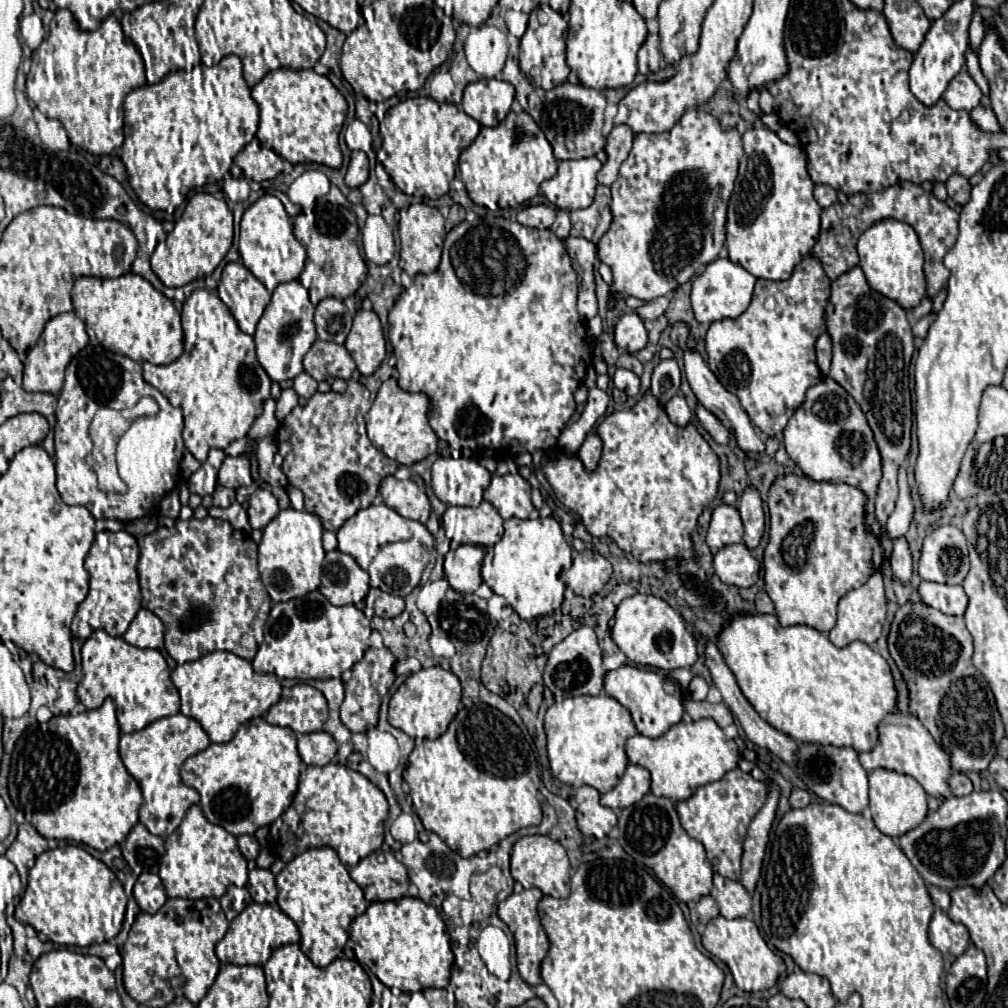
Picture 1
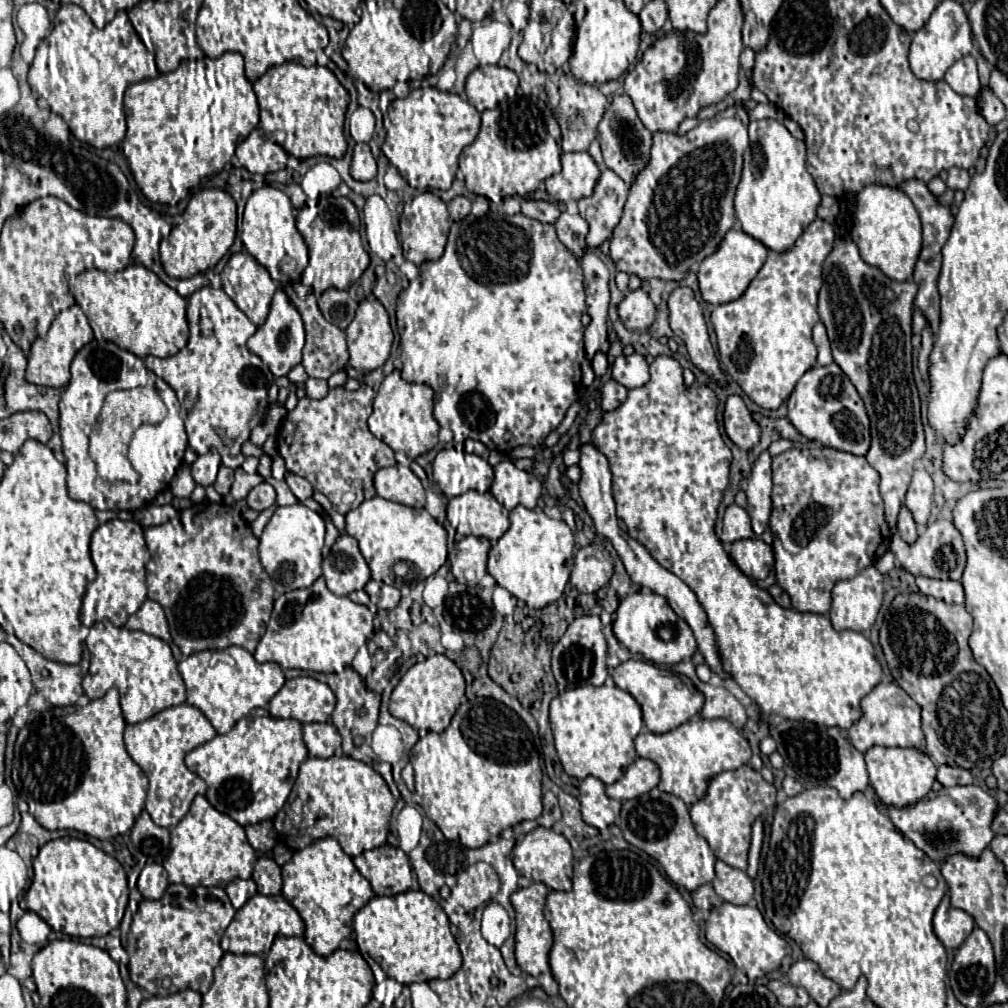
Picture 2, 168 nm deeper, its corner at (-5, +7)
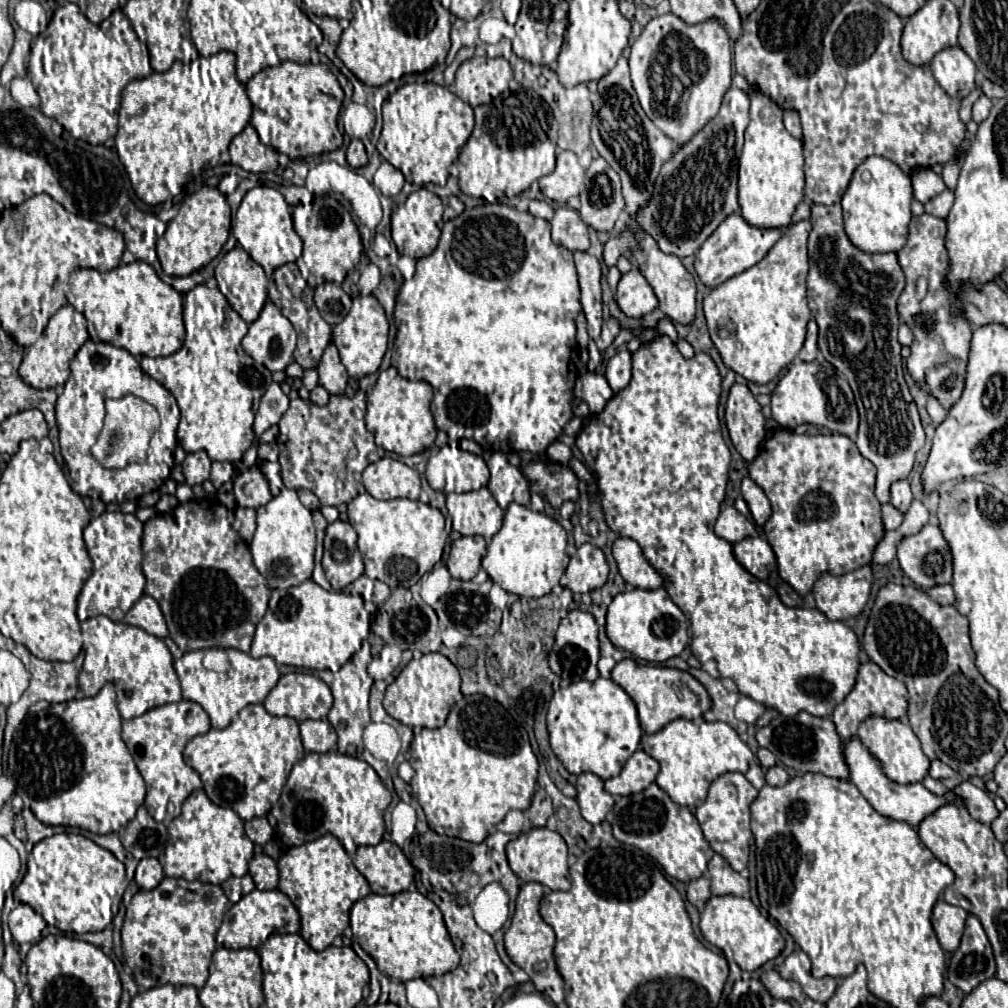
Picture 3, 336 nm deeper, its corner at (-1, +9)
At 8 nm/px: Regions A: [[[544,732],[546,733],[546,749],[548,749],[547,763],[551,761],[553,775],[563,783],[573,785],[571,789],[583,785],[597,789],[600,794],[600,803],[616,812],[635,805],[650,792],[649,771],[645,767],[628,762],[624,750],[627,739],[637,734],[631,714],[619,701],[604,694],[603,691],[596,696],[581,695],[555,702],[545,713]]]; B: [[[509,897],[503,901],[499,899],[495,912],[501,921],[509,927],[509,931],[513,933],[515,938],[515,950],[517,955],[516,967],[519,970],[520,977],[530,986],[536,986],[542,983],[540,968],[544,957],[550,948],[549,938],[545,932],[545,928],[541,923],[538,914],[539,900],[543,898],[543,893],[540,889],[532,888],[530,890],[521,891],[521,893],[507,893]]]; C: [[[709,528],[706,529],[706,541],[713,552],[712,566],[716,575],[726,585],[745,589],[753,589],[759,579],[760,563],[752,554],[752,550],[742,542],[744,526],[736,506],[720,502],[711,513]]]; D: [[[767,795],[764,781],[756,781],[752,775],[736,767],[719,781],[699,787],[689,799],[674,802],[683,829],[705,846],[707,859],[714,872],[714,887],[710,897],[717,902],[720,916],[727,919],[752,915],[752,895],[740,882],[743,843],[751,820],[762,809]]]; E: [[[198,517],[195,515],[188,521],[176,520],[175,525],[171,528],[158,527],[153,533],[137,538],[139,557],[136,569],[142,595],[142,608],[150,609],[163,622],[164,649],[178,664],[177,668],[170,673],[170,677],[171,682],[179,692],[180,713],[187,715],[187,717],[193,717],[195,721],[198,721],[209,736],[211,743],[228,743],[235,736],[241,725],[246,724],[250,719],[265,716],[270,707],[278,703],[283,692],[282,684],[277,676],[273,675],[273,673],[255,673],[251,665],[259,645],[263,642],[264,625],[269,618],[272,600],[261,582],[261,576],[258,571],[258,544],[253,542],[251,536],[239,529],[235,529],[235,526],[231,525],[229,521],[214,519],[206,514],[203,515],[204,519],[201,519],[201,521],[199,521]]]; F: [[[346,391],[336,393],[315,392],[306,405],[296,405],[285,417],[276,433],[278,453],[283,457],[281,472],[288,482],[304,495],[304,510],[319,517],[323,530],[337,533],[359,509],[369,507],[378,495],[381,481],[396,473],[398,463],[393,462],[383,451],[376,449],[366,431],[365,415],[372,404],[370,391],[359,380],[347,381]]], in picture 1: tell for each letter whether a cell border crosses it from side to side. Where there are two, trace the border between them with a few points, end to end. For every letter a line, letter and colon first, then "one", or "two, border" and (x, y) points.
A: two, border (628, 762), (617, 782), (600, 794)
B: one
C: two, border (741, 542), (725, 544), (713, 554)
D: two, border (714, 874), (717, 873), (727, 878), (739, 880)
E: two, border (250, 662), (228, 650), (213, 650), (194, 660), (178, 664)
F: one

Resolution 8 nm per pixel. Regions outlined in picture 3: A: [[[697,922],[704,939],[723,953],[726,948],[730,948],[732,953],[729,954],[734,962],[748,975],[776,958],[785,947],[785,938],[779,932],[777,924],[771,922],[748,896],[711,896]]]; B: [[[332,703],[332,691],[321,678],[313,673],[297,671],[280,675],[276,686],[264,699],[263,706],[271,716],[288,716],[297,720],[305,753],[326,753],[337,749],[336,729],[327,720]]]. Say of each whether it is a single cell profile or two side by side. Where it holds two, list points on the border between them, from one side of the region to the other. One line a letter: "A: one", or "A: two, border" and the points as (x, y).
A: one
B: two, border (326, 719), (309, 718), (299, 723)

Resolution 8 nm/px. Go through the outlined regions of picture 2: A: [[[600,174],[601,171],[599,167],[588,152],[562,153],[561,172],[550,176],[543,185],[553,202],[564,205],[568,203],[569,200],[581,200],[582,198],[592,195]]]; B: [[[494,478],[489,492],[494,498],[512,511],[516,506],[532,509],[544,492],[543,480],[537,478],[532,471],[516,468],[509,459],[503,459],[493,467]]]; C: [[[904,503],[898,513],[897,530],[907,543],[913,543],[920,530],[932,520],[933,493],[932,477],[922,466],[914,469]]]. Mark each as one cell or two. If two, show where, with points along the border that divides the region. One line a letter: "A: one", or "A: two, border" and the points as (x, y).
A: one
B: one
C: two, border (904, 502), (913, 520), (921, 528)

